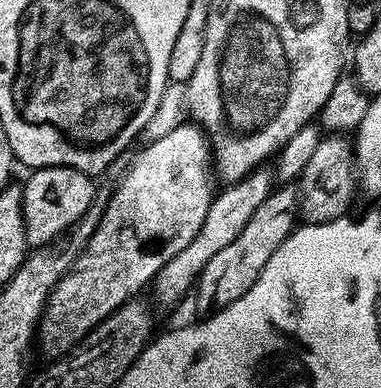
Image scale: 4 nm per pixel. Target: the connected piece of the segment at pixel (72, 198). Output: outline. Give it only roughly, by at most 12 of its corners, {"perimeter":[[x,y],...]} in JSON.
{"perimeter":[[70,165],[23,182],[33,246],[51,245],[97,200],[93,178]]}

